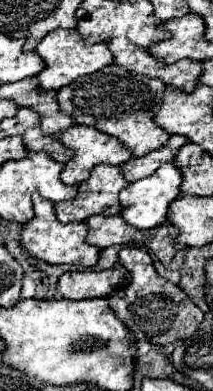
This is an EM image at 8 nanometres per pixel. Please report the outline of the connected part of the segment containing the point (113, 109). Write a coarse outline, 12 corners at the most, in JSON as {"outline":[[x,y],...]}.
{"outline":[[111,64],[57,92],[79,124],[133,156],[171,138],[155,126],[165,84]]}

